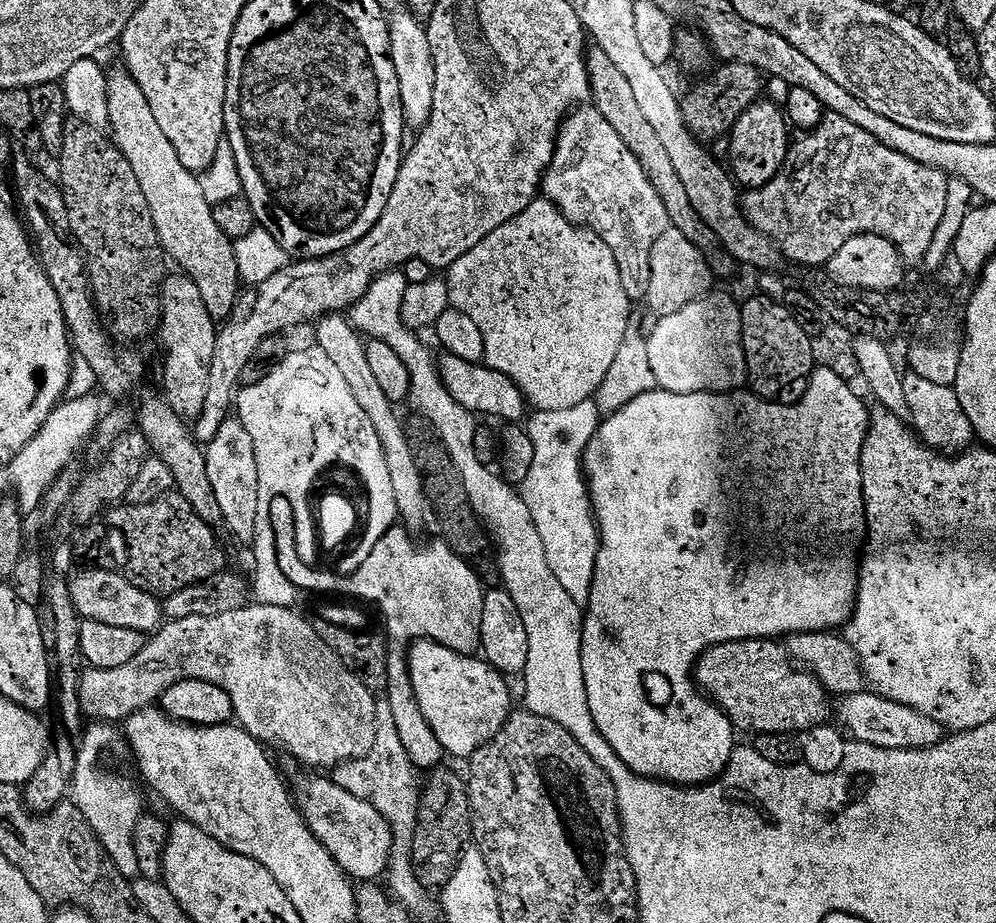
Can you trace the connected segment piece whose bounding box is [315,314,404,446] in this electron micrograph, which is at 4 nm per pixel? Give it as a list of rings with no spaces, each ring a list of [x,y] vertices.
[[[344,314],[323,316],[315,325],[315,328],[315,343],[325,354],[329,355],[334,362],[334,366],[338,366],[338,370],[345,376],[358,406],[362,406],[362,410],[366,410],[366,416],[370,418],[370,422],[374,422],[374,428],[378,430],[380,441],[386,446],[392,446],[392,444],[403,445],[404,420],[401,417],[396,417],[396,412],[392,409],[395,408],[394,401],[386,398],[382,385],[379,384],[375,374],[370,370],[370,362],[366,359],[365,337],[357,332],[351,319]]]

